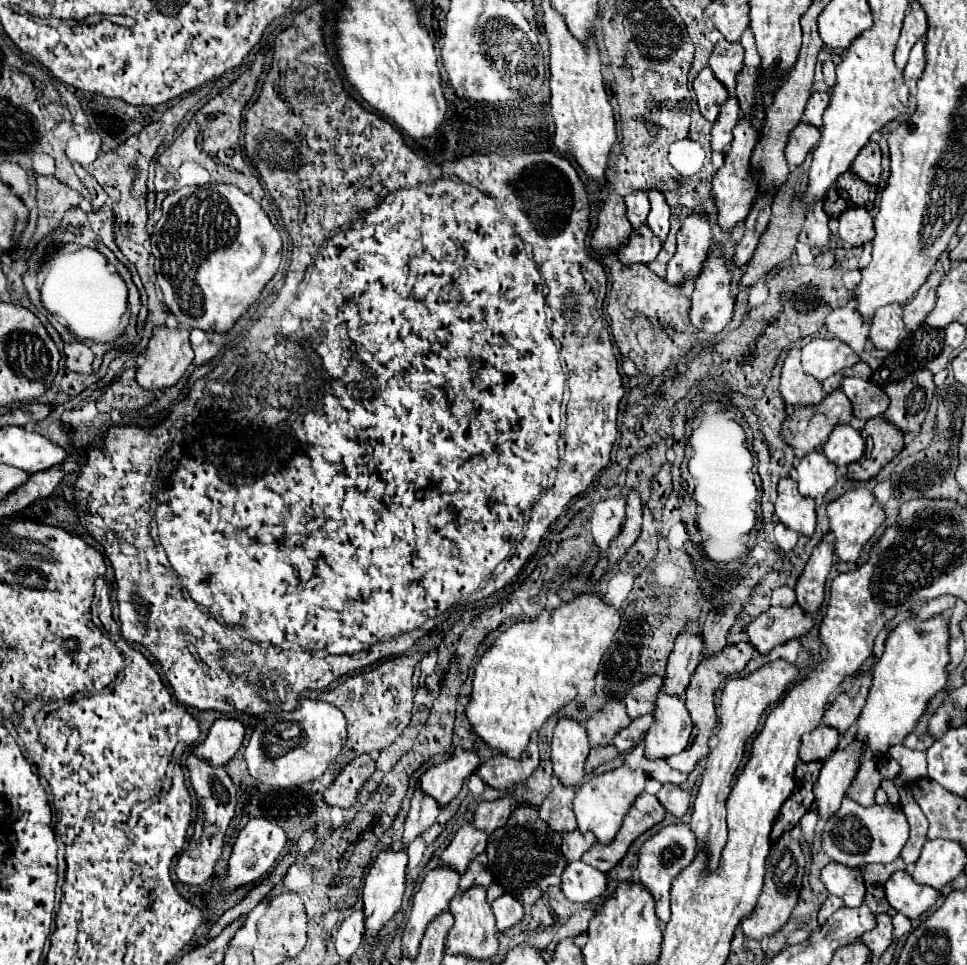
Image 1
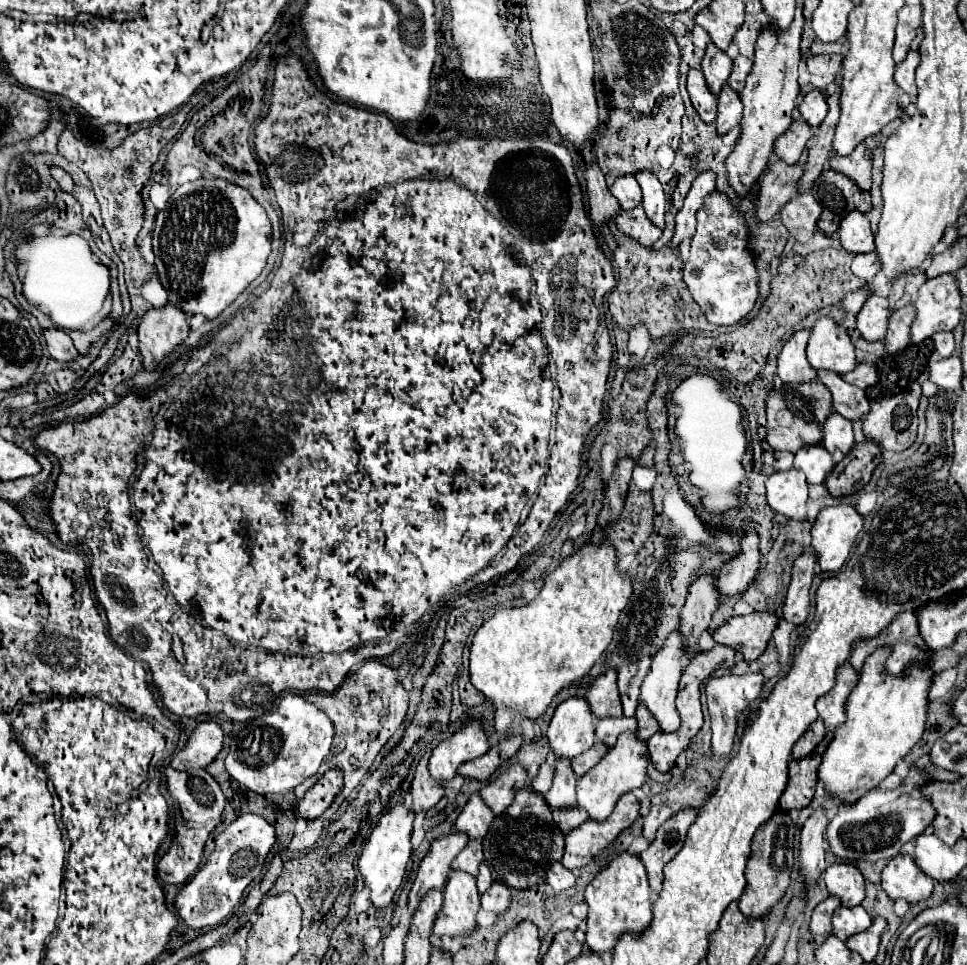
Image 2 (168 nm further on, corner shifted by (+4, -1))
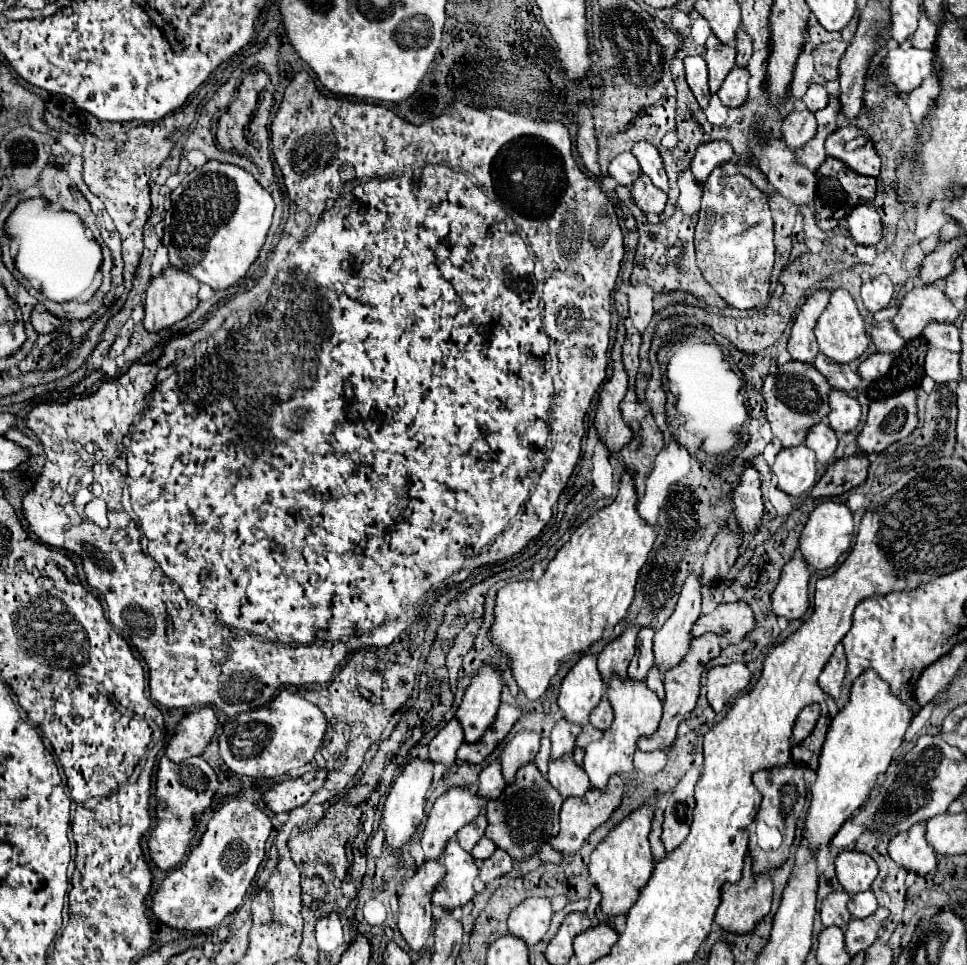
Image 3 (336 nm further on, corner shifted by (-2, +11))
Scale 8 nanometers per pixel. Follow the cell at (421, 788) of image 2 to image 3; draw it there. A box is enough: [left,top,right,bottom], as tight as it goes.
[428,718,464,768]

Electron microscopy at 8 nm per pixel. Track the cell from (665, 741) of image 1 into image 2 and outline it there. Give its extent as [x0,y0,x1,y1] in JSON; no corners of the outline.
[640,630,686,732]

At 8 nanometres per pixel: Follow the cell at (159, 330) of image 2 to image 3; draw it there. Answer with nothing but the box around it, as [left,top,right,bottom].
[144,268,198,332]

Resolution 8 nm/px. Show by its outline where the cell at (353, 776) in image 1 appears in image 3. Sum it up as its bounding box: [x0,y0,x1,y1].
[264,768,328,814]

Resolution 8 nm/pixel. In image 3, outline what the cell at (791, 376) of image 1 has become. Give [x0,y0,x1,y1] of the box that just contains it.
[788,290,830,364]

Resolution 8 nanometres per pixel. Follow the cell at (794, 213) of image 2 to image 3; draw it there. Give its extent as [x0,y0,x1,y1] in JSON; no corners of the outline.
[750,140,816,206]

